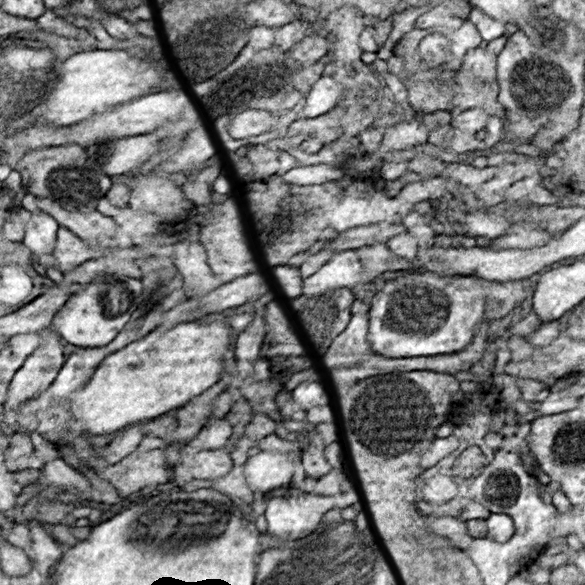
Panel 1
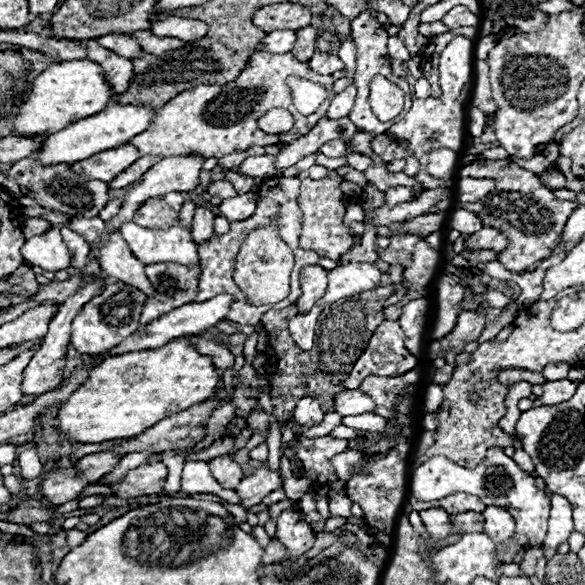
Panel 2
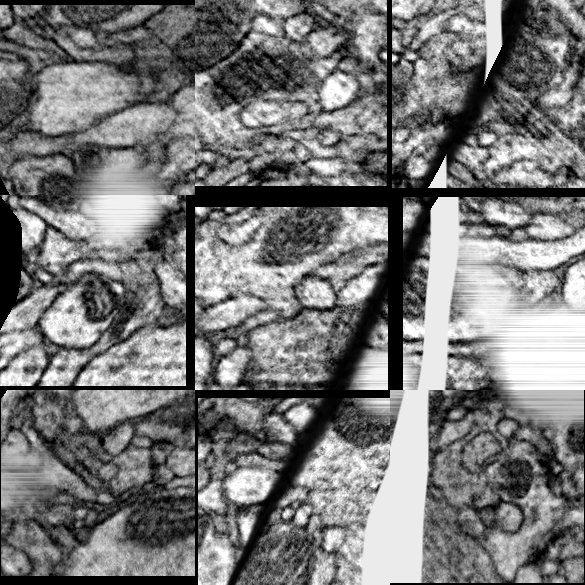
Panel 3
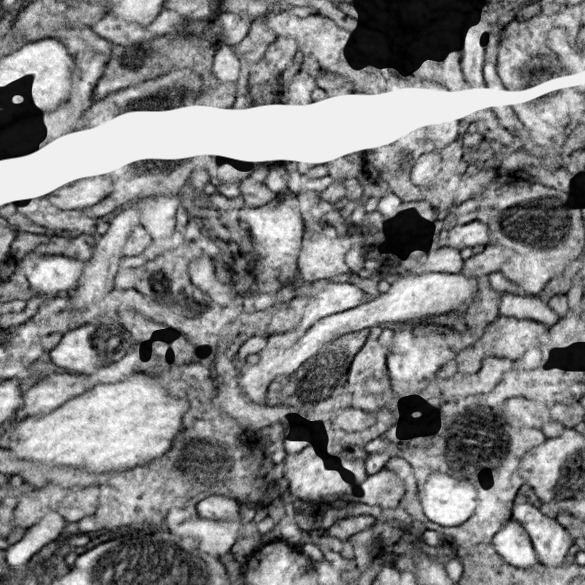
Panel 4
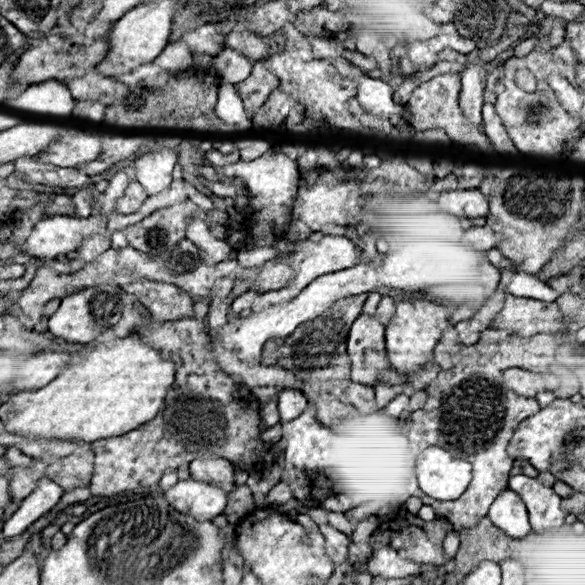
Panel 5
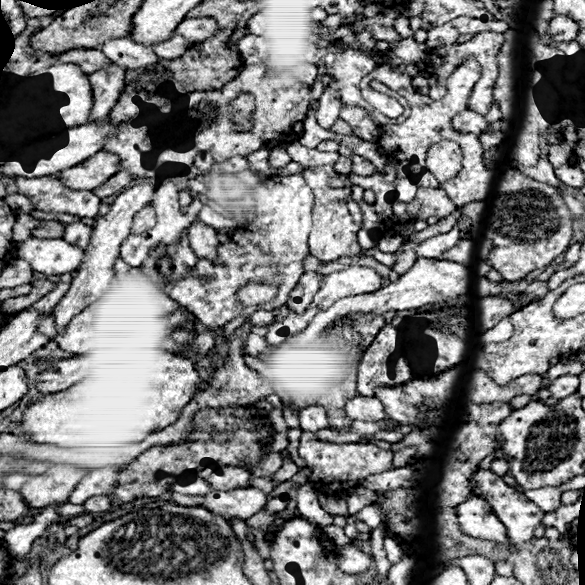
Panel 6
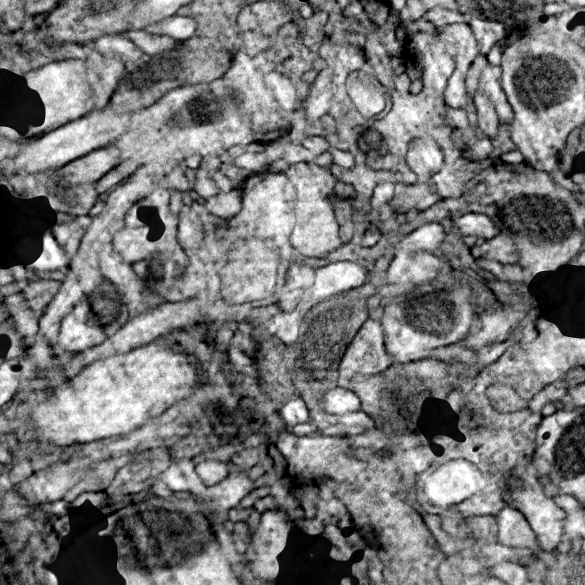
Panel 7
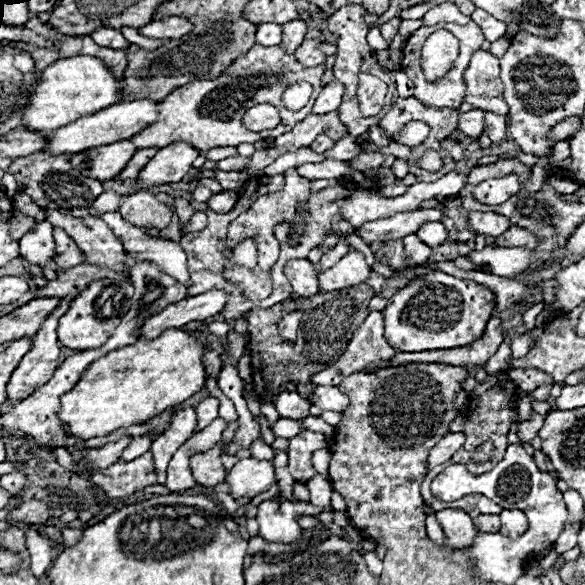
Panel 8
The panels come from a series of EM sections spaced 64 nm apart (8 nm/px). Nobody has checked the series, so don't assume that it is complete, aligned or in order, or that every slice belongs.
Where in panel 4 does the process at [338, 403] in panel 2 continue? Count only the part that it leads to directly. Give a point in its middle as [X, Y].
[356, 421]

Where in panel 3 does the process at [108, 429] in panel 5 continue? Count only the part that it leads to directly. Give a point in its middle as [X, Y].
[149, 372]

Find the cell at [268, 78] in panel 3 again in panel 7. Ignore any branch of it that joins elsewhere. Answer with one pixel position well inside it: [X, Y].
[202, 120]

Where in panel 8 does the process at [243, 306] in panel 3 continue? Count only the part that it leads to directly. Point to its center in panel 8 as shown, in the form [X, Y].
[179, 314]

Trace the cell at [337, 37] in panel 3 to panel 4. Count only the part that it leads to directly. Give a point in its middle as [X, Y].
[280, 56]

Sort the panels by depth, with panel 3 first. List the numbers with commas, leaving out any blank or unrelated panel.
3, 1, 8, 2, 7, 6, 4, 5

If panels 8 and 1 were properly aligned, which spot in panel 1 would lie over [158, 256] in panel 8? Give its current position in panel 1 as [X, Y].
[173, 250]

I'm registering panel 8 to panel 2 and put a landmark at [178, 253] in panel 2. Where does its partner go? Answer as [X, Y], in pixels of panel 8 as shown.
[164, 250]

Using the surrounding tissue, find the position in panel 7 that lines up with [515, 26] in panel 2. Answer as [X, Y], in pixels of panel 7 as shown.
[525, 28]

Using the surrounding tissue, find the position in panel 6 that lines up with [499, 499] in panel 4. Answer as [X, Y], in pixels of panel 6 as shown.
[461, 471]

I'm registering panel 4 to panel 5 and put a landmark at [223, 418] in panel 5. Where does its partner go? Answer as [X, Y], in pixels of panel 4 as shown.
[230, 460]

